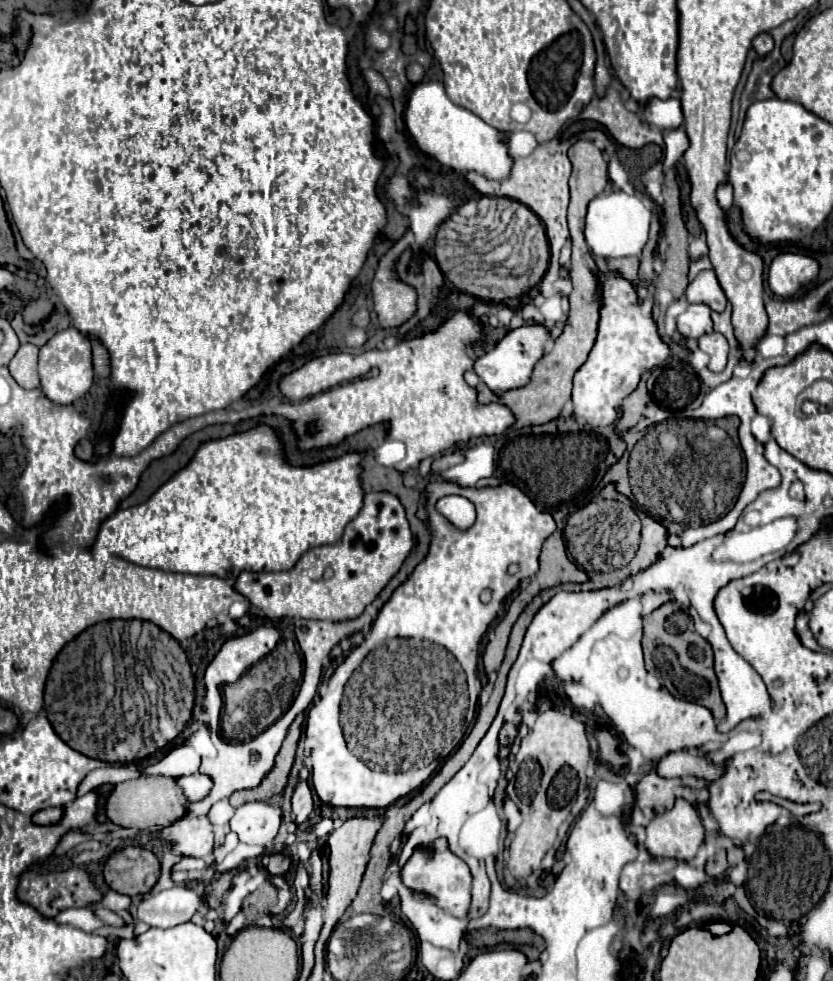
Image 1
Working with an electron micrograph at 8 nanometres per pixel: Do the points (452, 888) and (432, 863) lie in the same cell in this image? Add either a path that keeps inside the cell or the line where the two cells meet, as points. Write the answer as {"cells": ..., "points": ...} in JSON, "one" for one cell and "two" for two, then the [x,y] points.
{"cells":"one","points":[[442,876]]}

